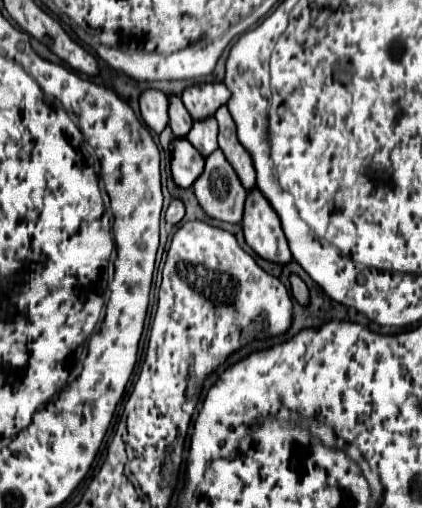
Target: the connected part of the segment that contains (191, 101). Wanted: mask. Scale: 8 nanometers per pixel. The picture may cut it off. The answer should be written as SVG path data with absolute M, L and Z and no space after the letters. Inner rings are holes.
M199 83L183 91L181 101L195 121L215 115L215 111L229 101L229 91L223 83Z

